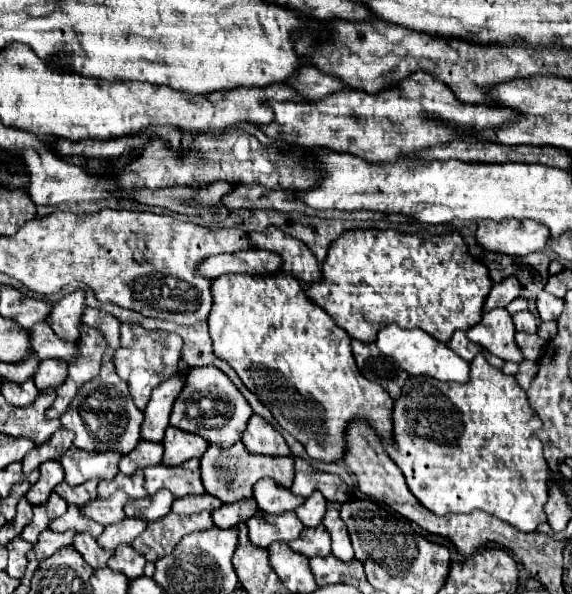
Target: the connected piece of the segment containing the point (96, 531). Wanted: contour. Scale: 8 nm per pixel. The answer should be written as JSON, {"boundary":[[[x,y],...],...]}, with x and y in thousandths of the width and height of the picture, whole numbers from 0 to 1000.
{"boundary":[[[122,850],[119,860],[108,870],[94,874],[84,887],[94,894],[122,894],[126,891],[133,897],[157,897],[164,907],[171,907],[175,897],[182,894],[182,887],[175,880],[164,880],[161,874],[143,870],[133,850]]]}

